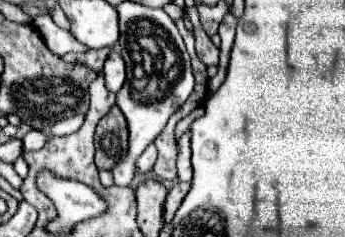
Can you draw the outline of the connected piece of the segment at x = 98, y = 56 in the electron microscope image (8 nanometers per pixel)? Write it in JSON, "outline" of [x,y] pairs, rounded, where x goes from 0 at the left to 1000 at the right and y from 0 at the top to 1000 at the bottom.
{"outline":[[[304,198],[304,207],[281,207],[281,215],[258,215],[258,224],[246,224],[246,232],[183,232],[183,249],[188,257],[217,257],[217,266],[241,266],[241,274],[252,274],[252,283],[264,283],[264,291],[275,291],[281,308],[293,300],[293,266],[304,266],[304,241],[316,232],[316,198]]]}

